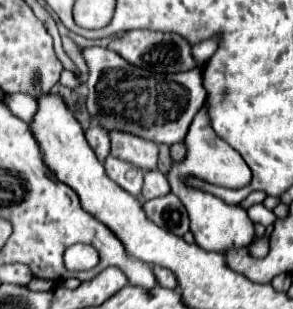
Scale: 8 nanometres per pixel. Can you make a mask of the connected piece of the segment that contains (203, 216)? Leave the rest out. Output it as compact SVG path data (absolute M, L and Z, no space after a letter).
M174 166L170 168L170 172L166 174L172 192L182 200L182 204L188 210L190 216L190 230L196 238L196 244L204 250L214 250L214 252L226 252L228 248L240 248L246 246L254 240L254 222L248 218L246 210L242 206L234 206L234 204L226 204L222 202L218 196L208 194L208 192L200 192L194 188L186 188L182 184L182 170L174 170Z

